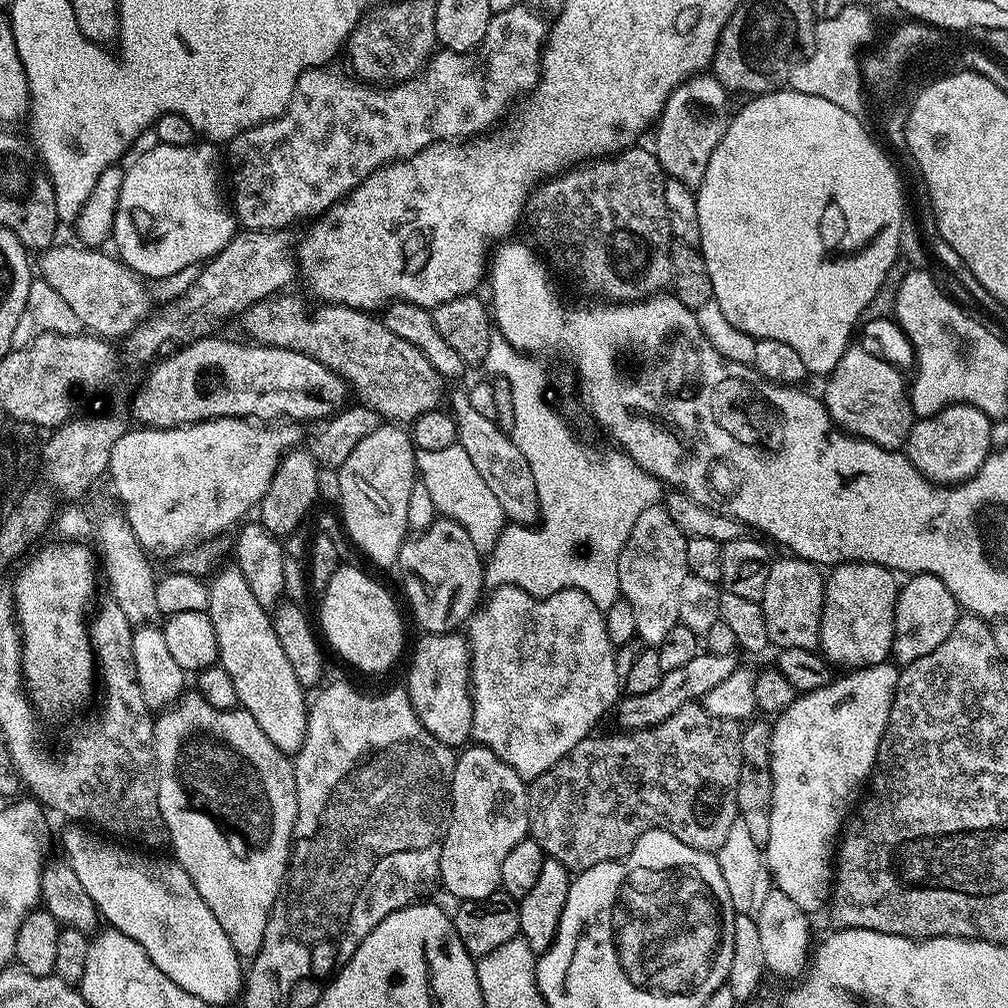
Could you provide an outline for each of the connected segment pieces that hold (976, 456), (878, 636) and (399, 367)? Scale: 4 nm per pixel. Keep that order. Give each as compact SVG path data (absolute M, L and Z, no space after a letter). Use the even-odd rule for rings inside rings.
M949 404L938 414L919 417L908 435L908 461L935 484L951 486L970 480L984 465L989 452L993 451L992 423L986 414L982 414L982 410L969 404Z
M849 562L835 565L824 582L819 646L824 659L840 670L869 668L885 663L892 655L897 591L897 573L883 564Z
M277 294L269 299L250 306L239 317L238 323L244 327L244 332L249 341L262 344L266 348L289 348L295 352L306 354L310 358L320 360L330 370L334 370L336 376L342 377L348 383L349 389L354 393L361 405L372 408L385 421L411 422L418 419L423 412L435 412L445 403L444 387L446 381L443 376L434 370L430 358L418 350L418 346L410 346L406 338L398 338L398 334L386 330L383 319L374 317L367 311L359 308L347 308L344 304L321 303L320 308L311 312L304 305L300 296L288 296L292 294Z

